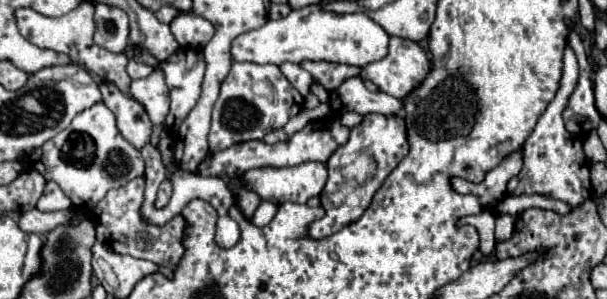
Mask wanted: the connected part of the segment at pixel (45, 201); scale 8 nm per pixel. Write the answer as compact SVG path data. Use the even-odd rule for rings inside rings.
M47 182L43 196L37 202L37 208L41 212L55 212L55 210L67 210L71 208L71 200L63 194L63 190L55 182Z

